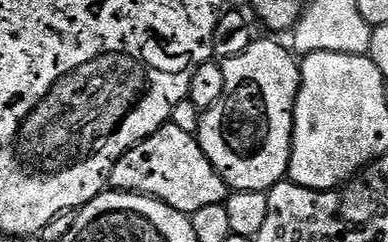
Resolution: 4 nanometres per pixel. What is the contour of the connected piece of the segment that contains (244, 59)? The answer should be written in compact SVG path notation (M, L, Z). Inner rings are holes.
M257 38L244 52L238 56L223 60L225 73L225 88L217 103L200 117L200 130L198 138L206 157L214 165L214 169L227 181L232 191L267 191L287 176L288 162L292 156L292 113L296 110L296 95L300 92L300 63L297 56L287 46L275 43L272 39Z

